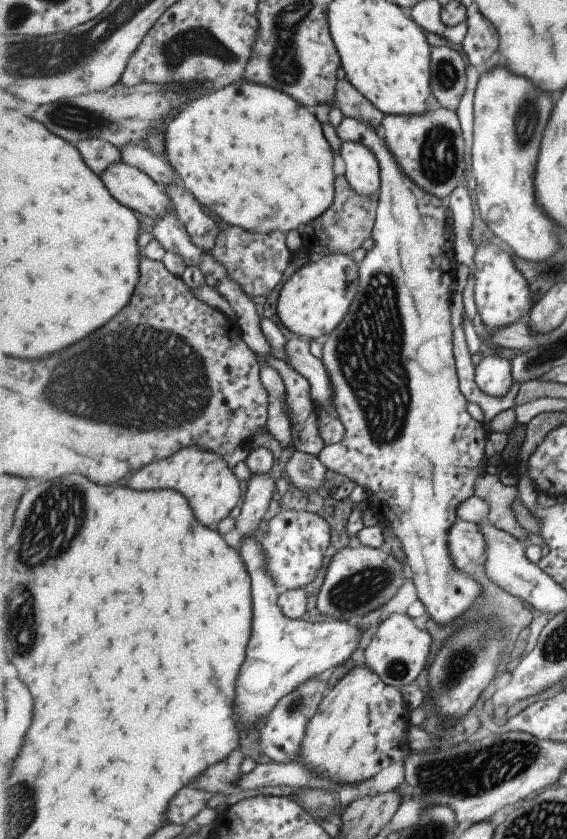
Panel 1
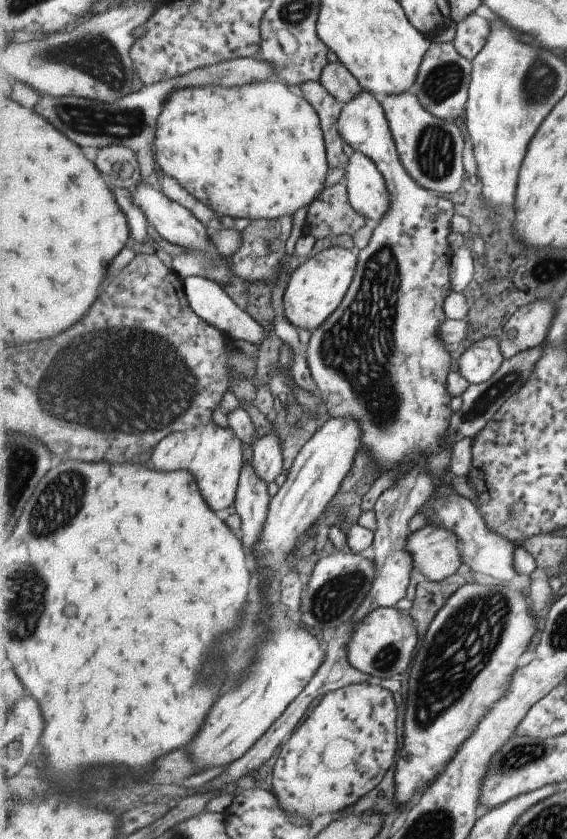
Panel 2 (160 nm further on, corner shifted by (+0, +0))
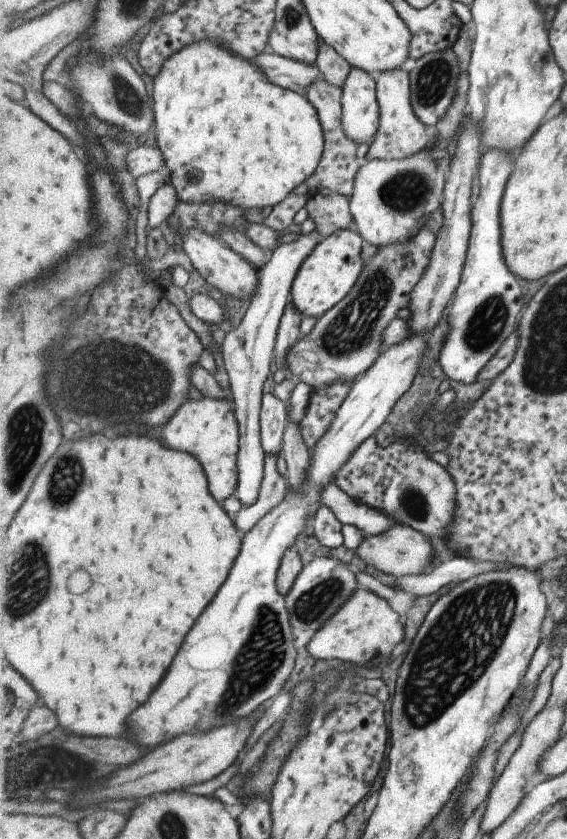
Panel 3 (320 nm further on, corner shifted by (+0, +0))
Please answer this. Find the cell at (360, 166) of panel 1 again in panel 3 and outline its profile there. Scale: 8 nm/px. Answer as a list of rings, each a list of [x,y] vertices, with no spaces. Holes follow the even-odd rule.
[[[473,21],[465,23],[462,26],[460,39],[457,40],[455,46],[452,46],[455,54],[459,57],[462,73],[459,77],[454,101],[451,103],[445,116],[434,127],[436,128],[436,134],[438,135],[438,139],[434,144],[435,148],[431,145],[428,149],[423,149],[420,153],[401,160],[366,160],[365,163],[360,164],[360,171],[356,176],[355,192],[349,200],[350,211],[360,235],[367,240],[367,242],[378,248],[378,250],[381,250],[381,247],[388,247],[389,245],[397,245],[398,243],[411,241],[412,238],[415,238],[421,232],[422,227],[431,224],[431,214],[433,214],[435,210],[442,208],[445,198],[444,190],[449,177],[449,146],[451,146],[453,136],[458,134],[460,127],[462,126],[461,118],[467,115],[468,112],[468,94],[470,89],[470,74],[468,70],[472,57],[472,43],[474,42],[473,38],[475,32],[476,29]]]

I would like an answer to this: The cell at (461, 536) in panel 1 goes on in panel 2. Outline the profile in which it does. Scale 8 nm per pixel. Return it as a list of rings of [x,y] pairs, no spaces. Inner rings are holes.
[[[425,525],[421,530],[410,534],[407,539],[406,550],[413,557],[414,568],[432,581],[442,581],[459,573],[458,568],[463,563],[460,536],[431,525]]]

